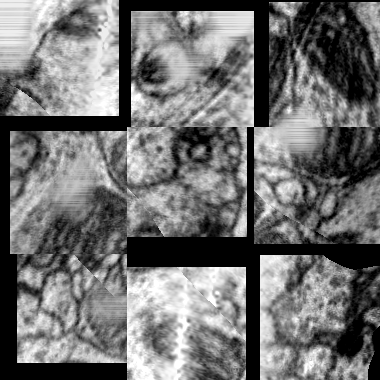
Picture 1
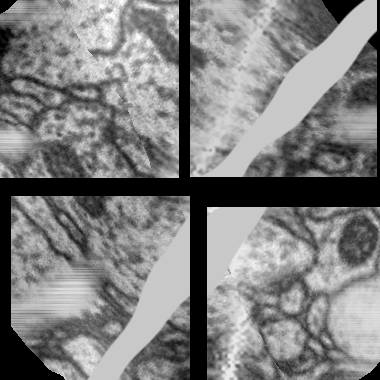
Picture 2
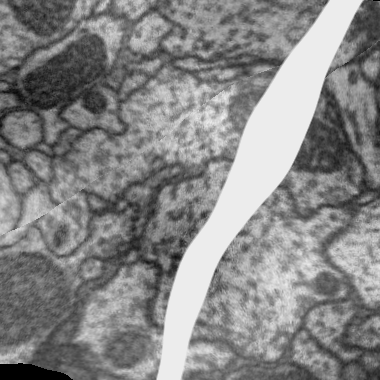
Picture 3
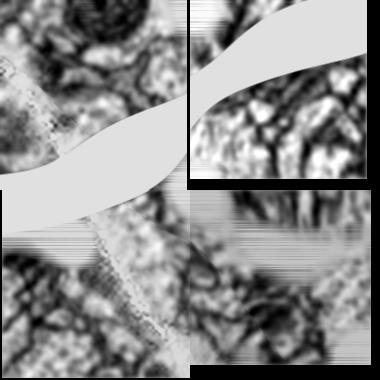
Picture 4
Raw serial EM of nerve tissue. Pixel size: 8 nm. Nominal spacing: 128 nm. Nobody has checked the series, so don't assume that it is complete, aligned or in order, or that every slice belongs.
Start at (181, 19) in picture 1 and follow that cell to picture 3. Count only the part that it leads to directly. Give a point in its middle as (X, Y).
(20, 126)

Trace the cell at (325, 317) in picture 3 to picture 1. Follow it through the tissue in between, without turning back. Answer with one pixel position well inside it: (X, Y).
(292, 193)

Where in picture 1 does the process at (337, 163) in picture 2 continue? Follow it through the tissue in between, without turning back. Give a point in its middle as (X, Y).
(279, 360)

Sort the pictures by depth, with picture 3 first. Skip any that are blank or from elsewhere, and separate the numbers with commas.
3, 2, 4, 1

